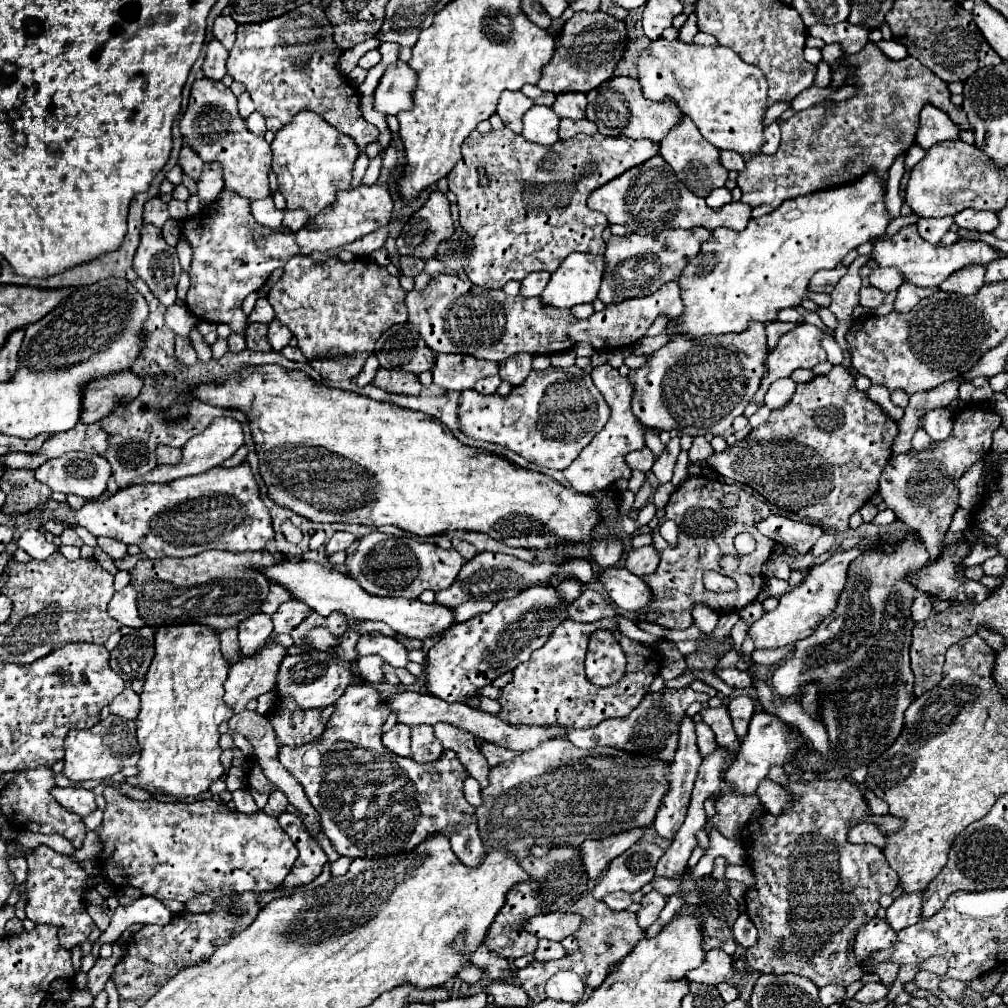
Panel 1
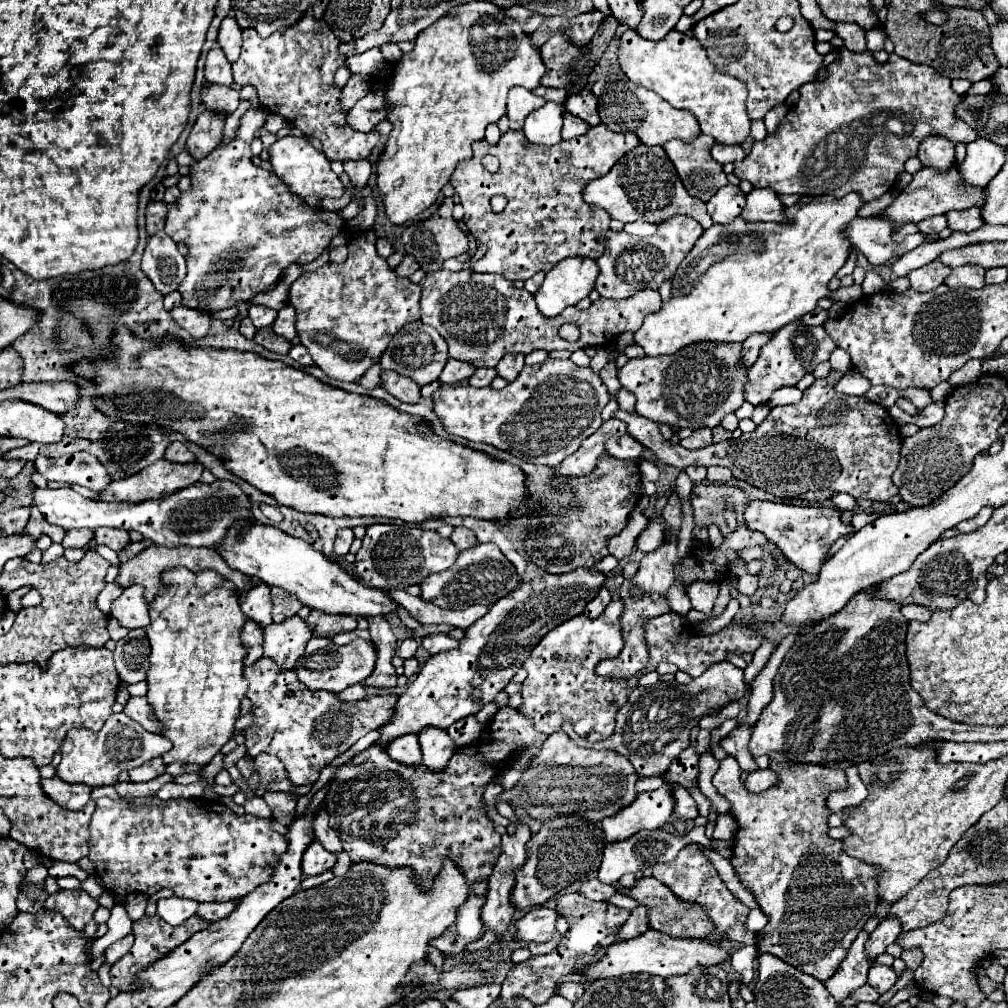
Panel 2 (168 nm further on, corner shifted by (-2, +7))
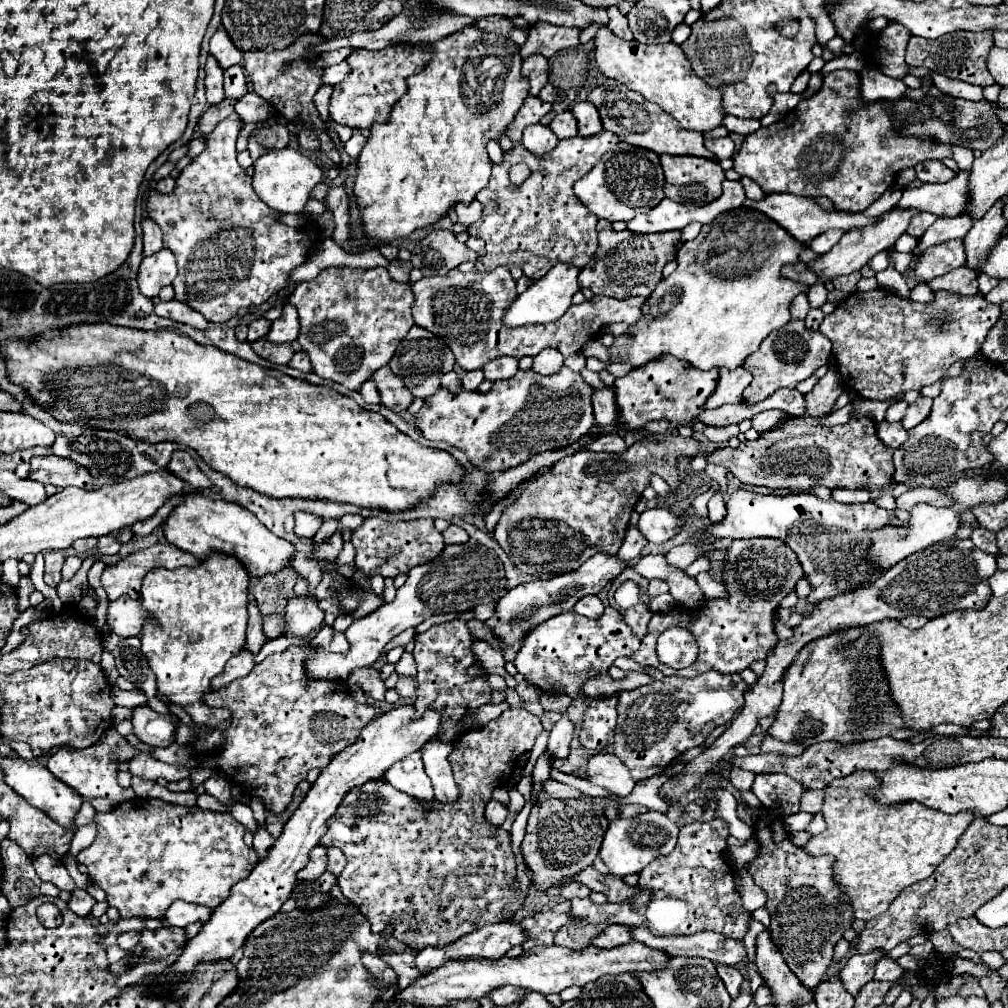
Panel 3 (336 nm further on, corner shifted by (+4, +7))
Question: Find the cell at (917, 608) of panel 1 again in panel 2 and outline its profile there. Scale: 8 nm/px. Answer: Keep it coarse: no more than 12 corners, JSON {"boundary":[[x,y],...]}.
{"boundary":[[904,605],[908,621],[928,621],[932,611],[924,605]]}

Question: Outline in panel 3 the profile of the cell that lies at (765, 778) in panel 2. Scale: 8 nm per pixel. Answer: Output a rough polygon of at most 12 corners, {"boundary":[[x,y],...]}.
{"boundary":[[756,775],[752,793],[780,817],[798,813],[806,787],[788,775]]}

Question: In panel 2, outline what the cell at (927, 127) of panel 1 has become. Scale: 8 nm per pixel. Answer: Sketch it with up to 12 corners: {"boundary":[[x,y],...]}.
{"boundary":[[942,135],[918,147],[922,165],[946,171],[954,163],[954,143]]}

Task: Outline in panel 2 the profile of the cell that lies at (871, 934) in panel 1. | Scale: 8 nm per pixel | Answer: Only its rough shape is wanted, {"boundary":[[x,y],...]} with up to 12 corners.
{"boundary":[[860,931],[840,971],[824,983],[836,1001],[866,983],[870,933]]}

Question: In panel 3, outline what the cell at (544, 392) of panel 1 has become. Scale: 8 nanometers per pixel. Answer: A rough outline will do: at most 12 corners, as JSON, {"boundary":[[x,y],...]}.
{"boundary":[[532,369],[440,389],[414,425],[494,473],[594,427],[592,387]]}

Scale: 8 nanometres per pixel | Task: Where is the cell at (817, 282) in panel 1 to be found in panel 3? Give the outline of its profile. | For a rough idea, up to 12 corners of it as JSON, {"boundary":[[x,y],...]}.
{"boundary":[[860,271],[834,279],[834,287],[844,293],[856,293]]}

